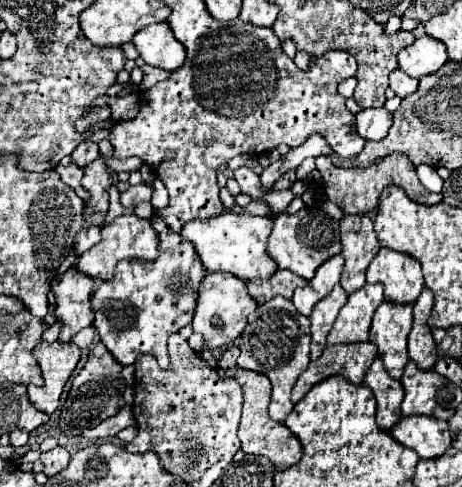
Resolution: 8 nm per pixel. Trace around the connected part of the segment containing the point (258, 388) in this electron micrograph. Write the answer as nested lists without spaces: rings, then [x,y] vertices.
[[[238,367],[234,373],[234,379],[238,381],[238,385],[242,387],[242,393],[244,393],[244,409],[242,409],[242,419],[240,419],[240,427],[238,427],[238,439],[242,443],[242,451],[268,457],[276,465],[278,471],[296,465],[300,461],[304,449],[302,449],[298,437],[284,423],[276,423],[268,417],[268,403],[270,403],[270,391],[272,391],[268,377],[264,377],[262,373]]]

